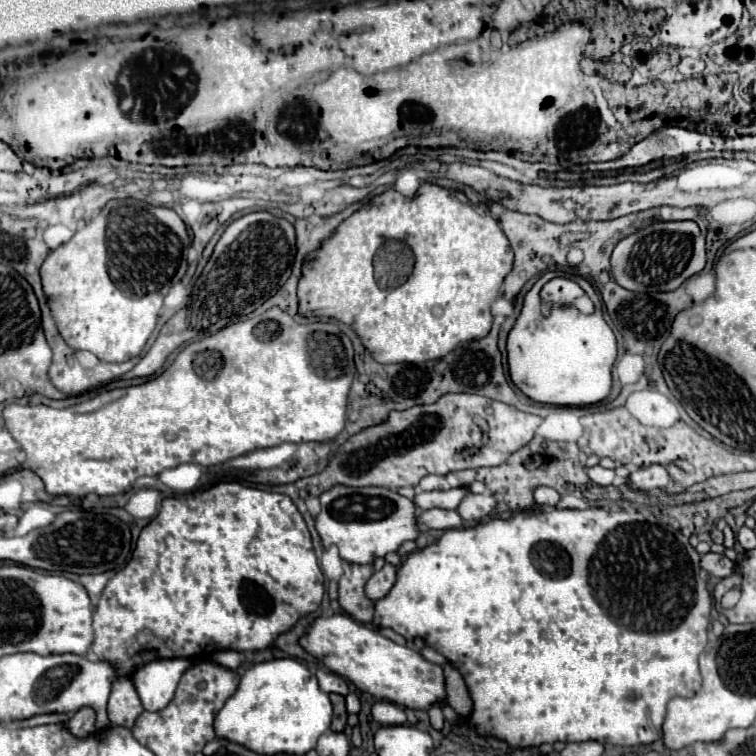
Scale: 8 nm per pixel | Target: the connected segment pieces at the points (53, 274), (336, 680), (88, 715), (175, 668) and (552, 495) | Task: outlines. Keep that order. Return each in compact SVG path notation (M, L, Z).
M113 199L103 211L79 229L67 243L53 249L41 265L43 293L65 343L75 351L85 349L107 363L137 357L151 337L163 299L185 275L185 249L191 245L183 219L169 207L153 207L137 199Z
M321 669L315 675L317 675L321 691L325 691L325 693L339 693L339 695L347 695L349 693L349 687L347 687L343 677L339 677L335 673L329 673L329 671L321 671Z
M81 707L67 723L75 737L87 737L95 731L95 711L91 707Z
M161 659L139 667L133 677L143 707L147 711L159 711L167 707L187 667L191 667L189 659Z
M537 487L535 489L535 501L537 503L545 503L545 505L557 505L557 501L561 499L561 495L551 489L551 487Z

